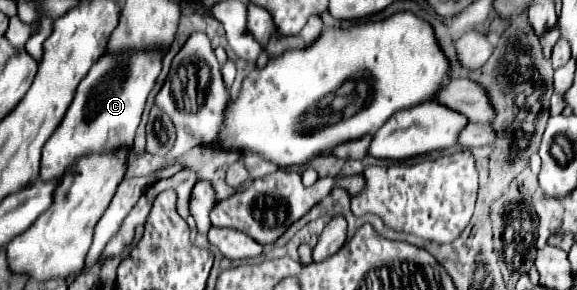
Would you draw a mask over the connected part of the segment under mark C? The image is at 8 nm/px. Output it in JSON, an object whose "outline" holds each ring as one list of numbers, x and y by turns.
{"outline":[[138,52,100,56,86,78,80,82,66,116,42,148,40,178,54,180,54,176,62,176,66,168,84,156,106,154,132,144,146,98,154,86,156,76,160,74,160,68,162,56,158,54]]}

